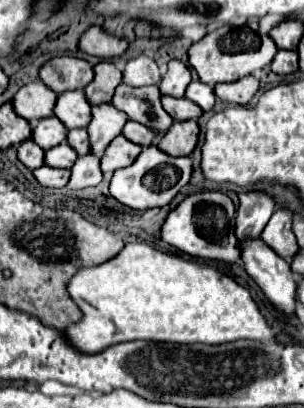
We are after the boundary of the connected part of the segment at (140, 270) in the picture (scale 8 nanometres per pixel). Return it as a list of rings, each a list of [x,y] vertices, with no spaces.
[[[143,241],[128,242],[125,249],[111,261],[81,269],[69,281],[69,295],[83,312],[83,319],[65,329],[65,335],[83,353],[99,353],[101,349],[135,339],[169,341],[169,343],[207,343],[221,345],[239,339],[269,341],[275,337],[273,327],[261,315],[259,305],[251,297],[249,289],[239,285],[225,271],[211,265],[199,265],[174,253],[156,249]]]

